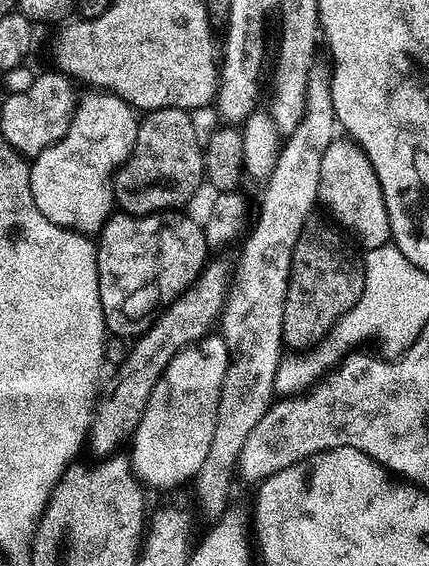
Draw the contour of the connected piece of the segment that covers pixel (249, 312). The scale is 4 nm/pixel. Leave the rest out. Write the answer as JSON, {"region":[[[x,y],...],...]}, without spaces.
{"region":[[[323,44],[318,54],[324,58],[326,72],[316,82],[306,81],[305,111],[300,124],[287,135],[286,144],[283,148],[281,145],[270,168],[271,174],[262,192],[258,218],[248,238],[246,236],[243,239],[244,246],[236,270],[232,272],[226,301],[219,315],[218,326],[222,328],[220,337],[225,342],[228,365],[221,384],[212,446],[194,479],[200,510],[210,522],[217,521],[228,508],[230,482],[234,480],[240,448],[248,432],[256,426],[272,402],[274,377],[282,356],[280,348],[284,344],[283,301],[286,299],[287,278],[290,275],[291,252],[317,203],[320,160],[338,132],[331,98],[333,58],[330,47]]]}

